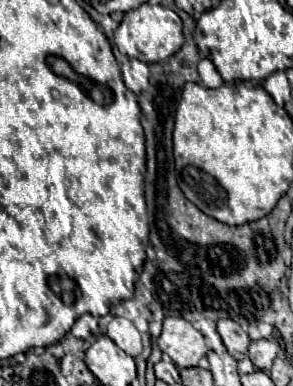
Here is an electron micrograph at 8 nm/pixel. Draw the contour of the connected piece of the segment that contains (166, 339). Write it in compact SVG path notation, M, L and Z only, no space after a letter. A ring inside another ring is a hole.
M165 318L157 344L173 360L173 364L177 364L177 368L197 366L199 360L207 356L203 334L183 318Z

